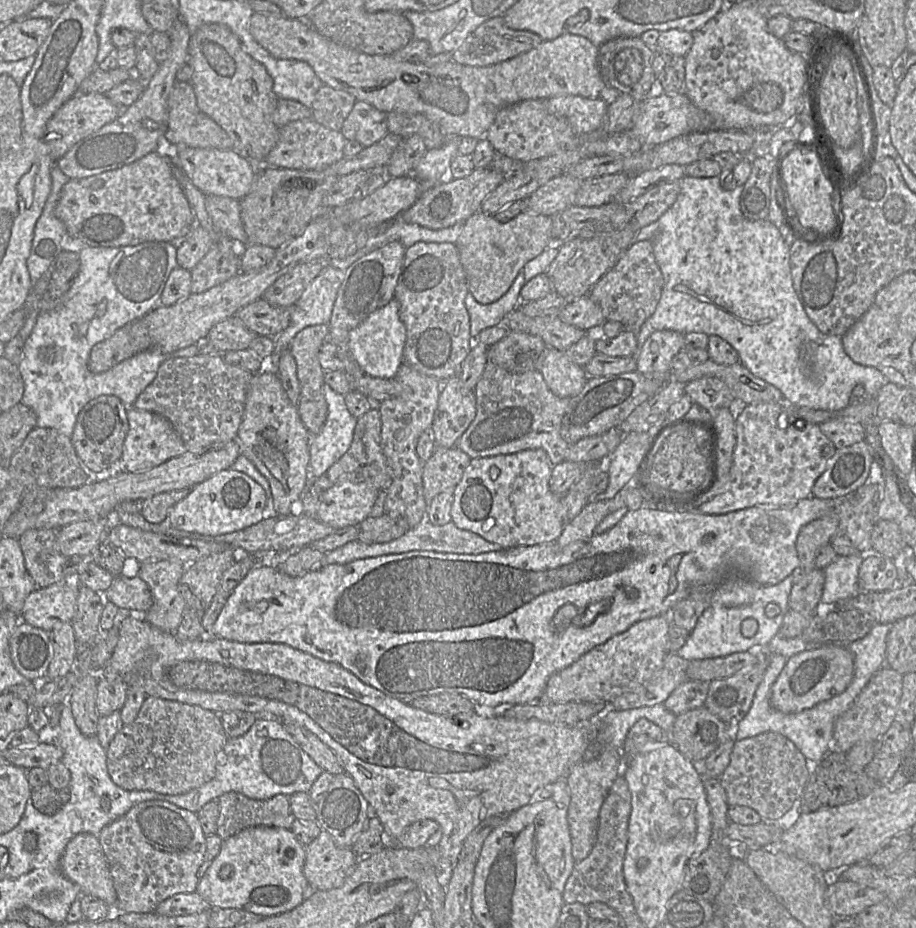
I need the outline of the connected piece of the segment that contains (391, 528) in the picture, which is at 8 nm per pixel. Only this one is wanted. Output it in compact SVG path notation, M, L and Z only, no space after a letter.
M383 514L376 518L366 518L359 525L356 541L365 544L385 543L401 537L409 530L408 523L403 519L392 519Z

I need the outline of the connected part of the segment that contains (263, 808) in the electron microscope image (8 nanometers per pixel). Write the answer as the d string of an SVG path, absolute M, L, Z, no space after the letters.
M230 791L222 794L217 802L219 816L216 834L223 840L248 827L269 826L289 829L296 819L291 810L289 796L285 794L257 800Z

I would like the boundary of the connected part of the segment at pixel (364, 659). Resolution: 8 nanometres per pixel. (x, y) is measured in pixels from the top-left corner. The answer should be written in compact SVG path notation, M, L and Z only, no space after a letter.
M864 483L856 491L838 498L818 499L810 496L801 499L792 508L778 506L753 506L726 514L700 514L683 509L657 510L640 508L630 510L611 529L594 534L586 540L560 547L556 542L530 546L517 546L481 554L454 554L434 551L410 551L371 558L357 559L346 564L330 564L310 570L299 577L288 576L276 568L258 565L235 587L218 615L213 630L217 637L240 643L283 643L308 653L326 662L334 662L354 674L363 683L372 686L385 695L409 703L415 698L439 693L456 693L465 696L473 704L492 708L507 703L528 704L540 701L549 678L562 670L594 647L611 637L626 631L638 621L669 615L673 607L697 588L715 588L730 570L749 577L760 586L776 585L800 569L796 540L800 529L807 523L823 516L837 518L841 533L859 550L860 555L872 552L871 532L877 520L879 506L878 487Z

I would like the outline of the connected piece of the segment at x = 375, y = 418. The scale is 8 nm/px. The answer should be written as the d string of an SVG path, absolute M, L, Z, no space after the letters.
M373 404L368 412L357 419L350 448L324 474L313 479L314 487L317 491L325 491L341 477L369 483L377 490L386 490L392 483L381 447L381 418L376 404Z

